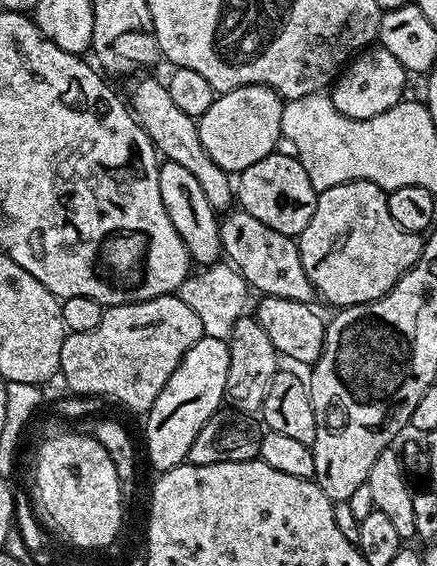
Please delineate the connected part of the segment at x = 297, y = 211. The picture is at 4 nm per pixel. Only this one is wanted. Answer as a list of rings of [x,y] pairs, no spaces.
[[[277,151],[266,155],[266,159],[258,159],[258,163],[250,163],[250,167],[244,169],[242,177],[245,179],[244,197],[248,200],[243,202],[242,207],[250,215],[262,219],[262,223],[290,238],[295,238],[304,230],[306,223],[310,223],[310,215],[314,215],[317,192],[310,183],[310,175],[306,175],[306,167],[302,167],[300,160],[291,152]]]

